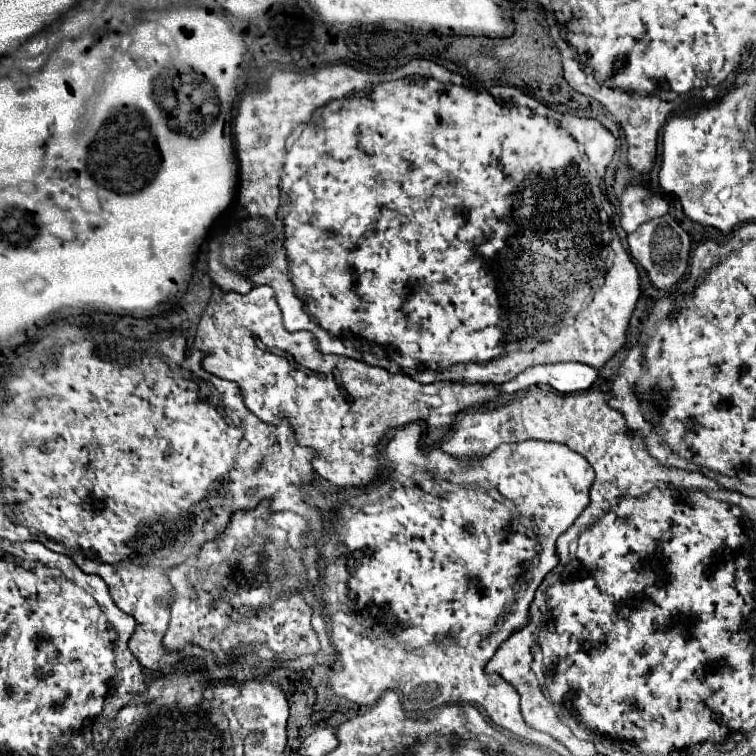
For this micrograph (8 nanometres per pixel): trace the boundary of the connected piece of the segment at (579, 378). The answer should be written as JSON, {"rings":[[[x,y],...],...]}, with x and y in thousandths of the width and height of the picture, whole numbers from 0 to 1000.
{"rings":[[[743,479],[743,481],[725,481],[725,484],[706,484],[696,492],[685,495],[680,503],[661,508],[664,521],[677,521],[683,516],[706,511],[706,508],[725,508],[733,516],[751,521],[778,516],[791,500],[791,489],[765,479]]]}

